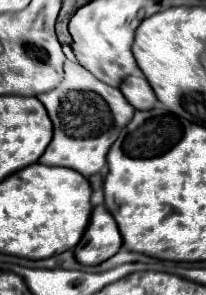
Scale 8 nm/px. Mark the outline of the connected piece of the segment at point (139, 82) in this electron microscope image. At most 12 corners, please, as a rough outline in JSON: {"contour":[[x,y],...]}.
{"contour":[[129,76],[121,92],[137,110],[159,102],[145,76]]}

